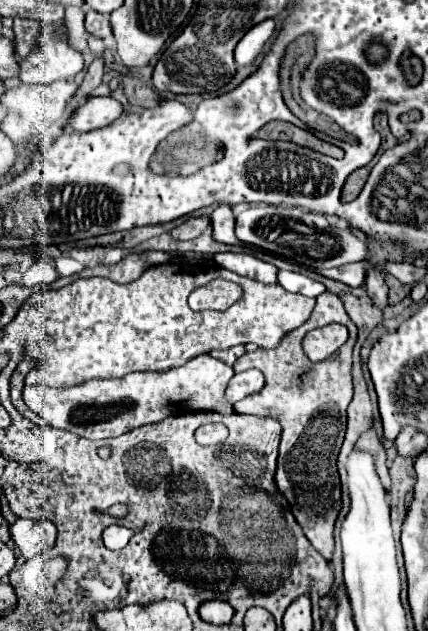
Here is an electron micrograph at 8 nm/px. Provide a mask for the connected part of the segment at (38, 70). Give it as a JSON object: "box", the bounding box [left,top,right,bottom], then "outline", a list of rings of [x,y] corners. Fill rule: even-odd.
{"box":[18,25,84,85],"outline":[[[42,25],[36,49],[18,65],[20,81],[38,85],[74,79],[74,75],[82,71],[84,59],[82,53],[68,43],[68,37],[56,35],[52,25]]]}

